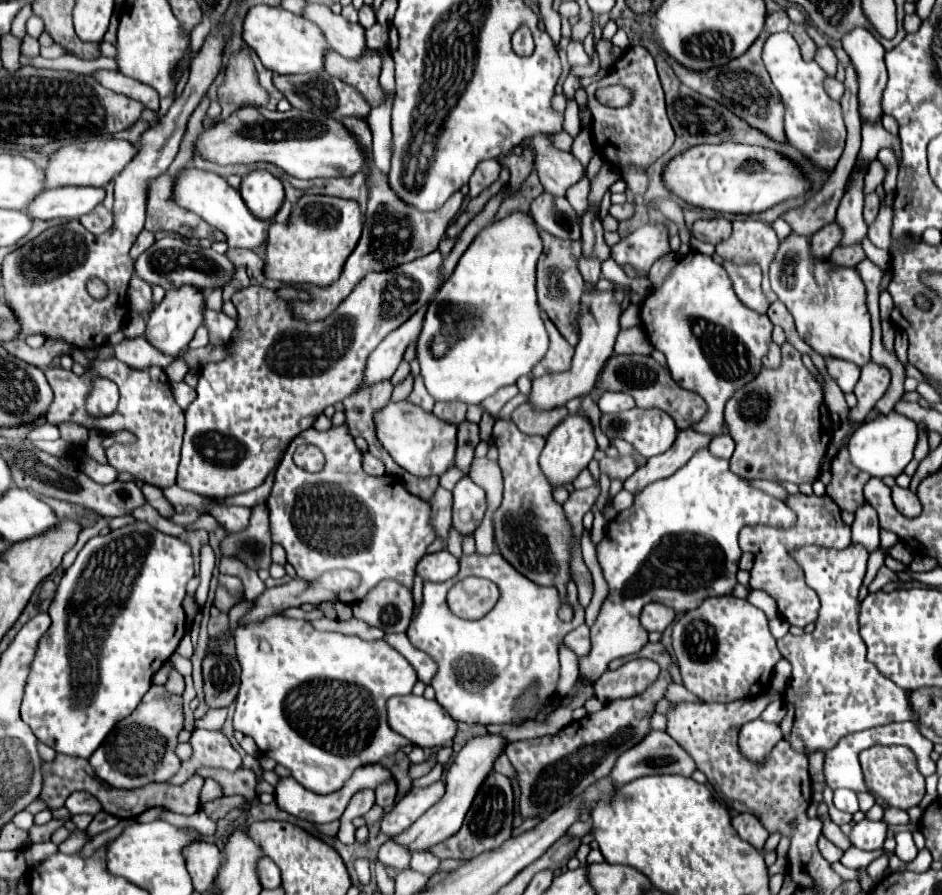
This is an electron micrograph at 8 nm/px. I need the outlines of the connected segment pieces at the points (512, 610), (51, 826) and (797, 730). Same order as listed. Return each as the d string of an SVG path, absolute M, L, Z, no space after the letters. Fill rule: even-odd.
M478 552L470 556L460 556L460 572L446 582L424 582L424 602L420 612L414 616L410 628L408 628L408 638L410 642L426 652L436 664L438 672L434 674L430 686L436 690L436 702L456 720L456 722L466 722L466 724L506 724L514 718L514 702L516 698L534 682L538 680L538 696L540 698L550 698L556 692L556 682L558 682L558 648L562 644L562 638L572 632L576 626L584 622L584 606L578 602L578 592L576 584L568 582L568 602L574 606L574 620L572 622L562 622L558 618L558 590L554 586L538 586L526 576L520 576L498 552L492 552L490 556L482 556ZM468 576L484 576L492 580L500 588L500 600L498 604L480 620L462 620L458 618L446 604L446 592L454 586L454 582L464 580Z
M50 820L50 822L44 824L44 826L32 826L32 828L28 830L28 840L30 840L32 844L36 844L36 842L48 842L50 836L52 836L52 832L58 830L60 826L64 826L64 822L60 822L60 820Z
M850 544L844 550L826 550L826 560L810 560L808 554L794 554L792 558L798 562L798 566L804 570L806 584L816 590L820 598L820 616L816 620L816 628L810 634L804 636L792 636L790 632L778 640L778 650L784 658L792 664L792 678L790 686L786 690L786 718L782 720L780 728L784 734L784 740L792 744L802 754L810 754L816 750L830 750L836 746L836 742L858 730L868 730L874 726L884 726L892 722L902 720L914 720L914 712L908 708L908 690L892 684L888 678L880 676L878 668L866 660L866 644L860 638L858 632L858 590L866 574L866 562L868 562L868 550L862 544Z

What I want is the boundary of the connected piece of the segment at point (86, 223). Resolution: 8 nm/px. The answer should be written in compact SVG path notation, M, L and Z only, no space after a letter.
M98 204L90 214L82 216L80 222L88 232L104 234L108 228L112 228L112 212L104 204Z

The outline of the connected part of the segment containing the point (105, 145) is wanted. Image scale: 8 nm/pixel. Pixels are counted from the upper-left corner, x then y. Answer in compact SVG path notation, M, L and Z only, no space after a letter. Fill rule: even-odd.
M90 140L80 144L68 144L50 154L48 166L44 168L44 184L46 188L56 186L106 186L112 178L120 174L120 170L134 158L136 146L126 140Z

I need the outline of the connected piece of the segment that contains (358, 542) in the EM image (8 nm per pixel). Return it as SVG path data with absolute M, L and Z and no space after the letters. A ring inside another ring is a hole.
M344 424L332 426L326 432L308 428L290 442L276 468L274 486L266 504L270 510L272 540L284 546L286 558L294 566L298 578L312 582L318 580L322 572L336 568L348 568L362 576L362 584L356 590L340 594L340 600L346 604L362 600L382 580L396 580L412 590L414 566L438 536L430 524L430 502L410 494L396 476L370 476L362 470L362 452L356 448L354 438L348 436L348 428L344 428ZM300 444L316 444L322 450L326 458L324 470L312 474L292 462L292 454Z

